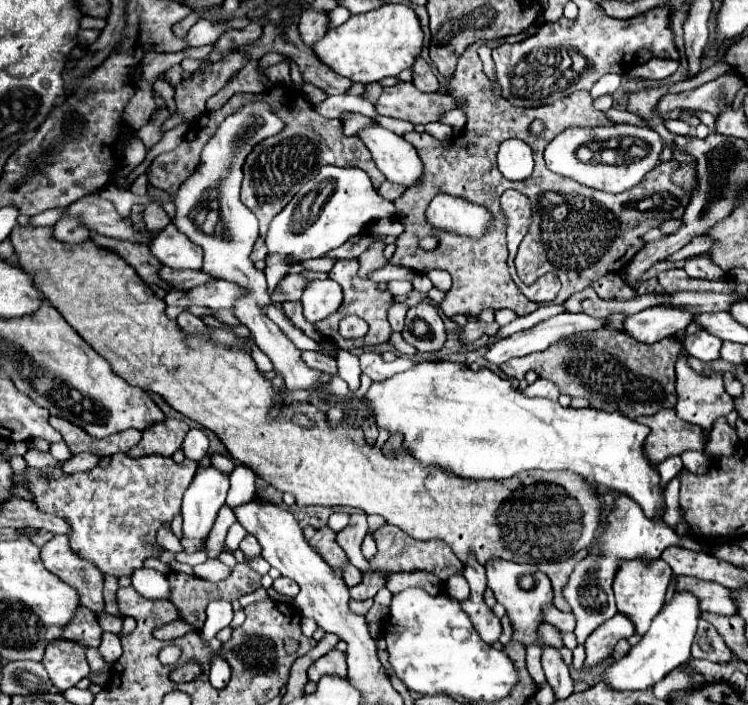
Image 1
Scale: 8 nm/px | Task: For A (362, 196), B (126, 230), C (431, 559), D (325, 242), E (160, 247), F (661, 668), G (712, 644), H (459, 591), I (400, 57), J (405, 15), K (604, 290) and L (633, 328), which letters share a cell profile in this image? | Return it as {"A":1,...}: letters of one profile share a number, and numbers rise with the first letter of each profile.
{"A":1,"B":2,"C":3,"D":1,"E":4,"F":5,"G":6,"H":7,"I":8,"J":8,"K":9,"L":10}

